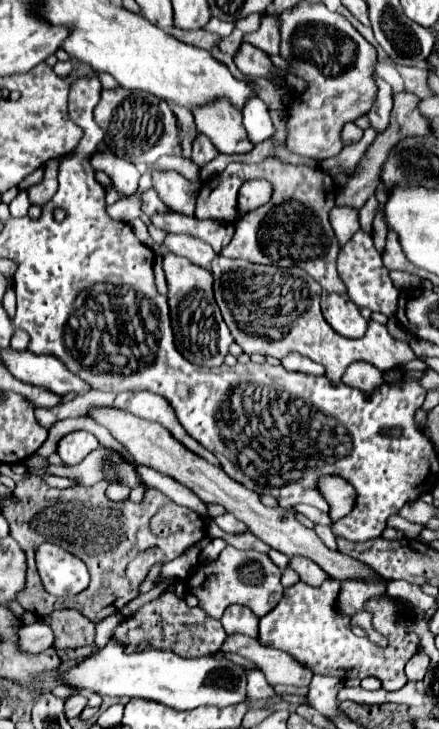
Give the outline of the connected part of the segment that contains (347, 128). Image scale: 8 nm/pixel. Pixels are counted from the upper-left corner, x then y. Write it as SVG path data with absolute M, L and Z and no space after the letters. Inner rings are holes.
M349 122L342 128L342 144L354 144L354 142L360 142L362 134L364 134L364 132L362 132L356 124Z

